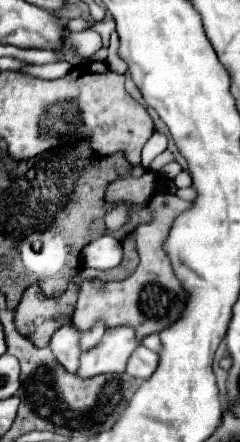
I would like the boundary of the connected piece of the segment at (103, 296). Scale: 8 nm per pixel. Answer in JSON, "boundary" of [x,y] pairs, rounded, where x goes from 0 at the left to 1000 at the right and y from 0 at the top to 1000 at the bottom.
{"boundary":[[[654,439],[621,452],[629,502],[579,507],[563,516],[571,570],[588,584],[571,611],[504,638],[429,638],[417,633],[346,638],[338,656],[329,656],[313,710],[304,710],[304,733],[321,733],[321,742],[363,747],[363,742],[379,742],[388,729],[421,722],[442,738],[546,738],[563,747],[571,769],[588,769],[596,760],[663,751],[738,724],[754,692],[771,688],[771,661],[721,620],[713,593],[704,593],[696,575],[679,570],[671,548],[696,534],[704,511],[729,498],[729,489],[754,484],[763,475],[779,475],[788,466],[796,466],[788,457],[763,457],[738,443]]]}

